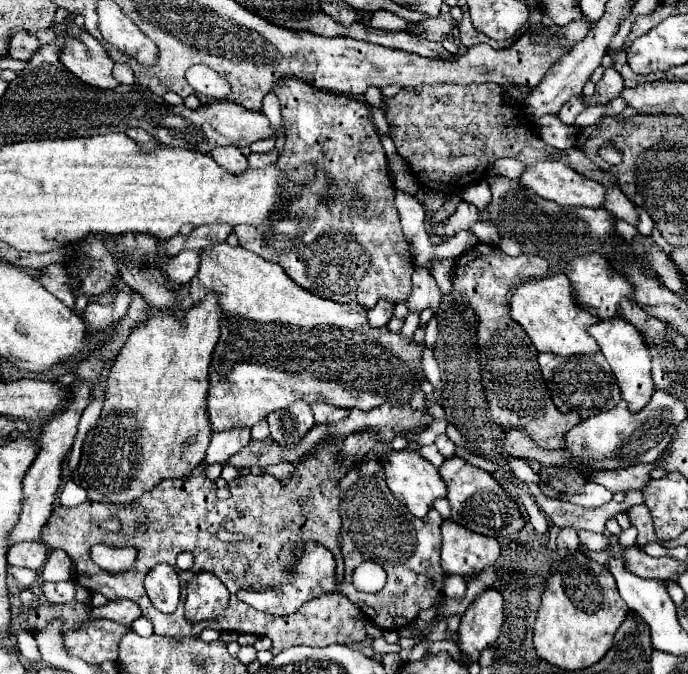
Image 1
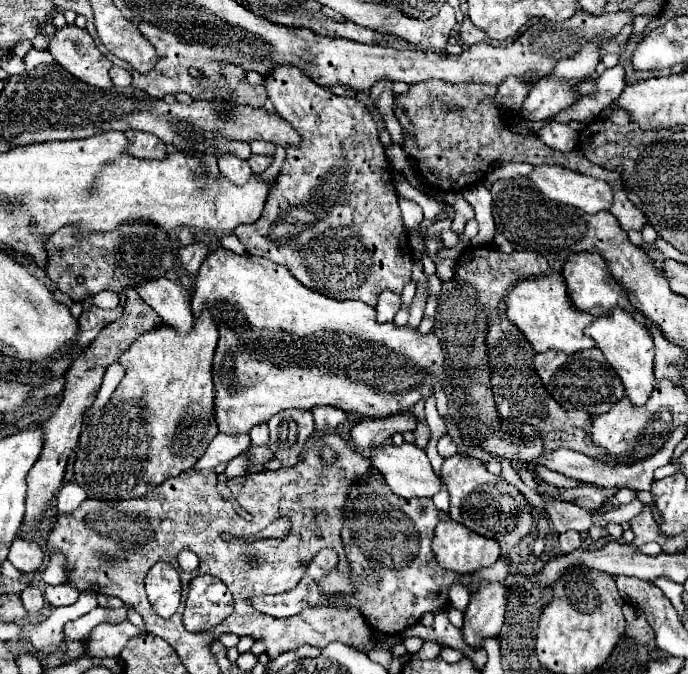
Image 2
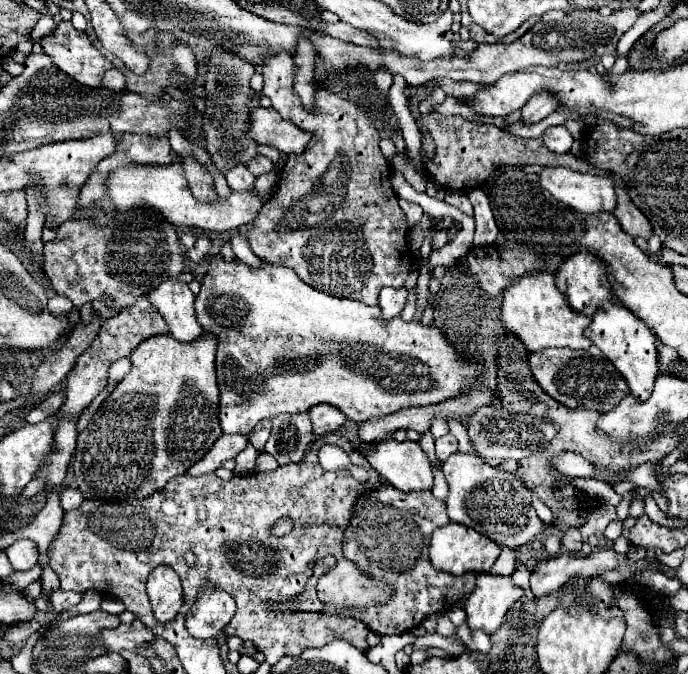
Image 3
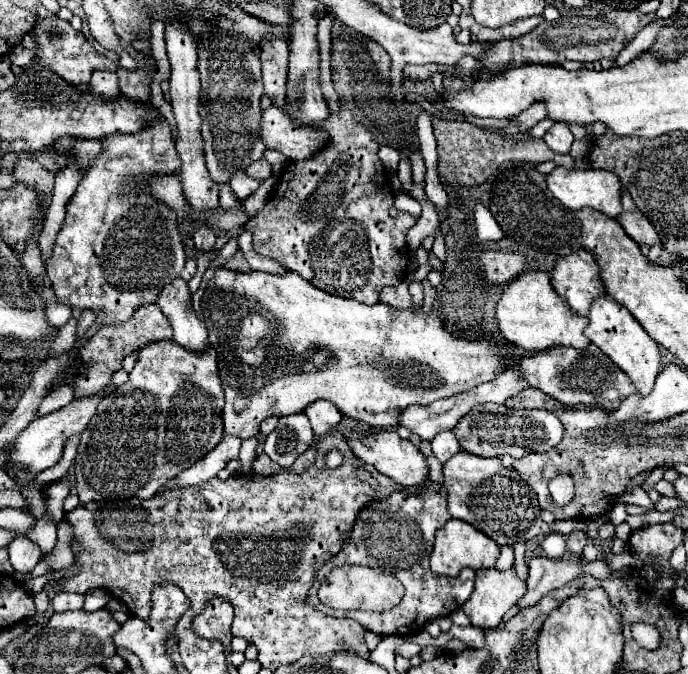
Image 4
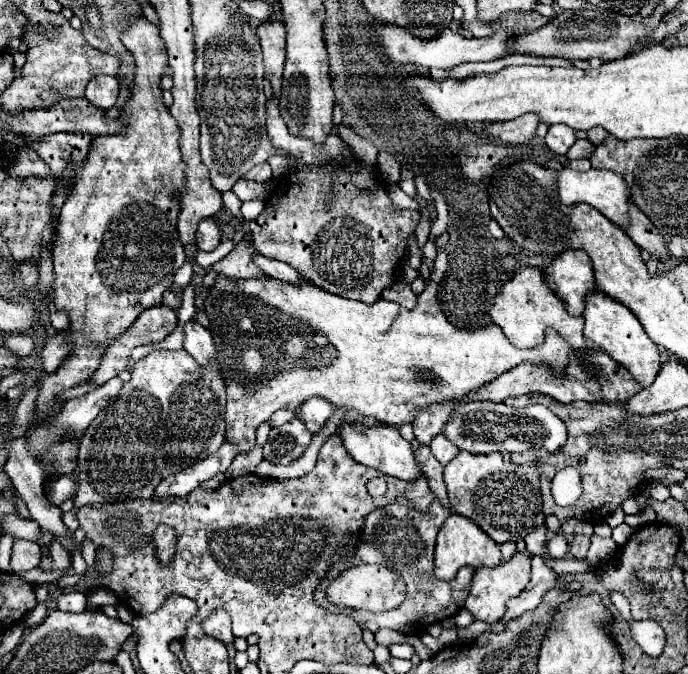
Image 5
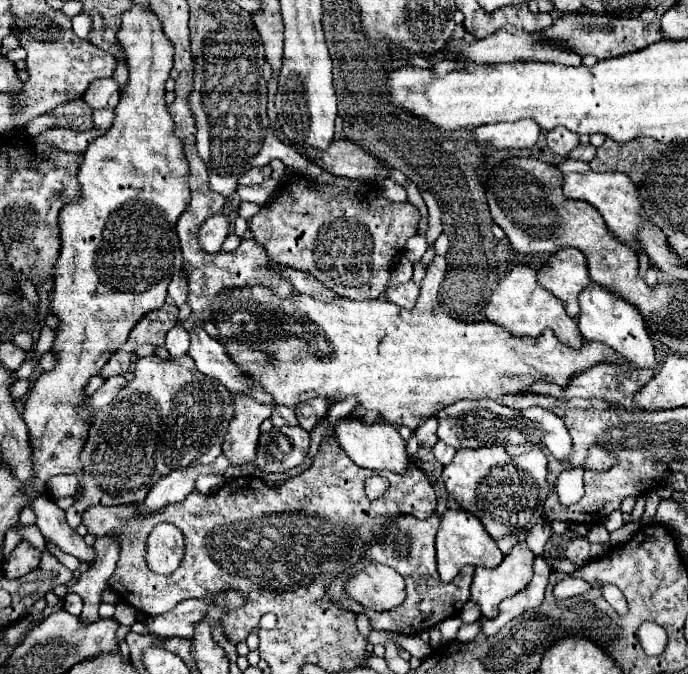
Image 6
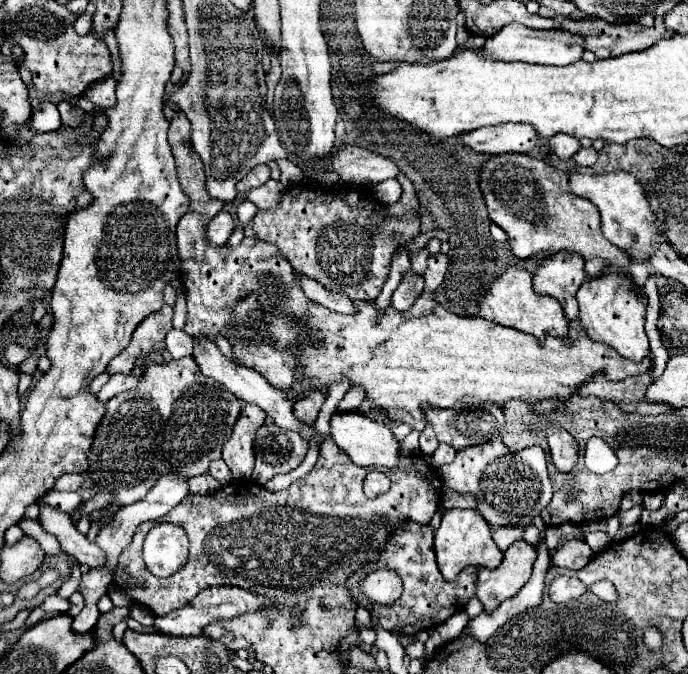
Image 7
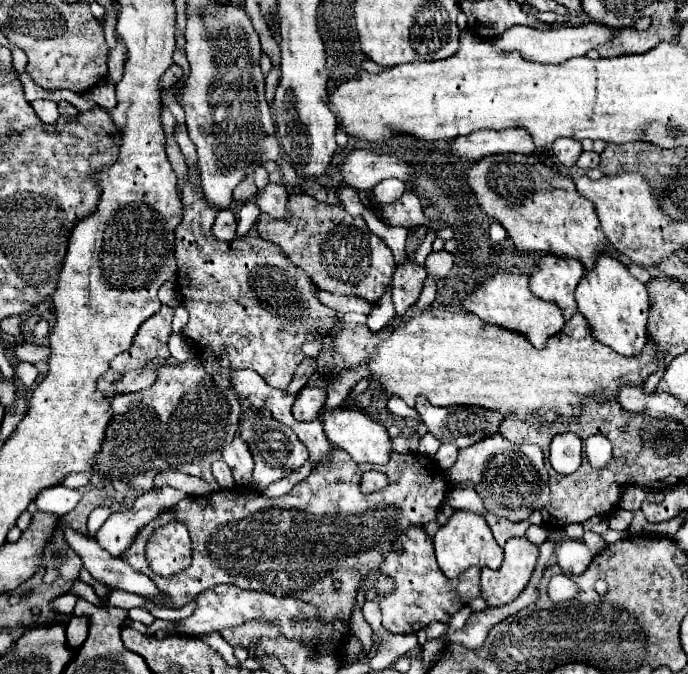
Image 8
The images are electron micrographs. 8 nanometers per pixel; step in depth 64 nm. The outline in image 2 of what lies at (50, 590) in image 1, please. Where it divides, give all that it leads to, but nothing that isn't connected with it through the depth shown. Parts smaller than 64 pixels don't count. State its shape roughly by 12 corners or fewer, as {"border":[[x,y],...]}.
{"border":[[68,584],[46,586],[44,598],[50,606],[70,606],[80,592]]}

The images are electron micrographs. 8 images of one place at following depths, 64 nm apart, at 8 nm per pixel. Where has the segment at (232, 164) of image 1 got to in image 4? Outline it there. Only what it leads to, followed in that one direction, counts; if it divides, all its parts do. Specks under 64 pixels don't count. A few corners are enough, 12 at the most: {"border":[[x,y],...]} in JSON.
{"border":[[236,172],[230,180],[240,200],[258,190],[260,182]]}

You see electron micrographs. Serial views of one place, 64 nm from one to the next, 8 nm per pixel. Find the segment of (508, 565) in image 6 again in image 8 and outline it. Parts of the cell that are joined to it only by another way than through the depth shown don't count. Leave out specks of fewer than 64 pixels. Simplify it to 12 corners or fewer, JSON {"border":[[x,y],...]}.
{"border":[[510,538],[504,564],[482,570],[482,598],[506,606],[528,586],[538,546]]}

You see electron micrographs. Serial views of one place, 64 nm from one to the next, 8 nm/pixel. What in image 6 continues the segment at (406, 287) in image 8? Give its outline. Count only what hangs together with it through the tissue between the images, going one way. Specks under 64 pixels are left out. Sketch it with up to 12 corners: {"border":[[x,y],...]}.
{"border":[[414,280],[388,288],[388,302],[410,310],[416,304],[420,284]]}

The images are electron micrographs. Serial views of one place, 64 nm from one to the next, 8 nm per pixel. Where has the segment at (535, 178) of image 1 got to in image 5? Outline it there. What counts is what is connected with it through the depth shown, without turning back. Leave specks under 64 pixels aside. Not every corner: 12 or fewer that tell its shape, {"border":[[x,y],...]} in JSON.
{"border":[[562,168],[566,206],[586,202],[618,228],[630,224],[630,192],[616,172]]}

